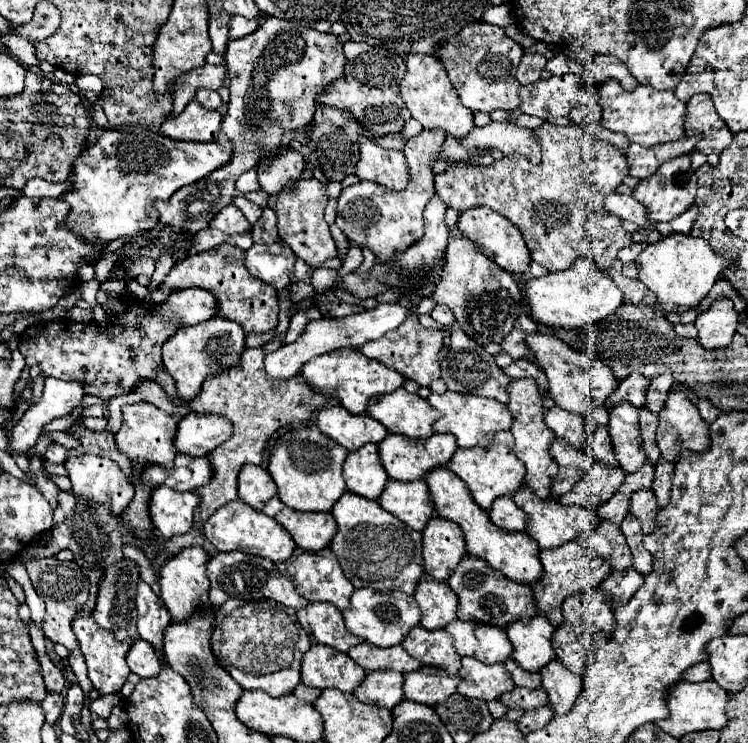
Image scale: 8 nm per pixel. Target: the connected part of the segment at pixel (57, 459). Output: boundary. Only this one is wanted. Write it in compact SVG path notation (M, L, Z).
M50 444L48 450L46 450L46 460L50 464L64 464L66 450L60 450L60 444Z

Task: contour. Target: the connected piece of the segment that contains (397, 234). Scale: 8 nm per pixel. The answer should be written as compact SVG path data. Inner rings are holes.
M422 130L418 136L410 138L404 146L404 156L410 168L410 182L404 190L384 190L372 182L358 182L344 188L338 198L336 226L348 236L350 244L368 246L378 260L390 260L396 252L406 250L410 244L424 236L424 206L434 196L434 172L432 166L438 160L440 146L444 144L444 130Z

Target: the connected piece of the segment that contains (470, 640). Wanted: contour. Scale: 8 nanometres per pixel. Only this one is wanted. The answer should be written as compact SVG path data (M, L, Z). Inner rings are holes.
M454 620L446 630L452 634L454 648L460 656L478 658L484 664L506 662L512 656L512 644L502 628Z

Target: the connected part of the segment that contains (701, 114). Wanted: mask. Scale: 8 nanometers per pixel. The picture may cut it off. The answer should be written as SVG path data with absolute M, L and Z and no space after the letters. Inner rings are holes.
M704 94L692 96L686 104L686 134L702 136L696 144L696 150L700 150L712 166L718 164L720 152L732 142L732 132L716 114L712 98Z

